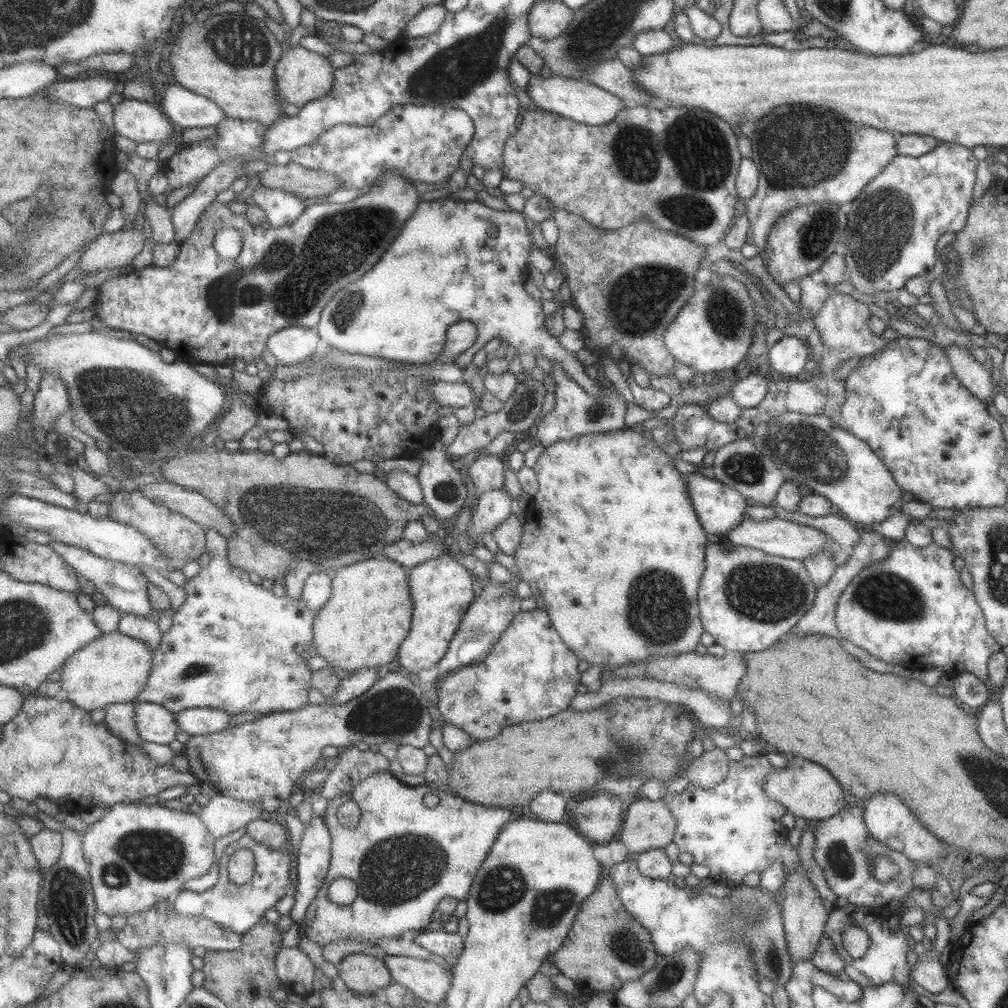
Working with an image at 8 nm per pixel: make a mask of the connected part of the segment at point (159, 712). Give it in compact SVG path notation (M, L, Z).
M143 702L136 704L137 731L148 742L169 744L179 732L177 713L161 704Z

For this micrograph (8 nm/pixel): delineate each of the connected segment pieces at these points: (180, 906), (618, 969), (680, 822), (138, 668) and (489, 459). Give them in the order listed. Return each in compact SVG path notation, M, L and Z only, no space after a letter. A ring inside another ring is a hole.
M243 835L237 842L232 842L218 857L219 879L210 889L203 892L182 889L173 898L177 912L183 916L205 917L227 929L244 935L249 932L262 918L267 910L275 908L279 900L295 888L291 882L291 860L282 849L269 848L254 837ZM239 848L248 848L255 856L255 873L243 885L234 884L229 880L227 862L231 854Z
M601 866L598 885L578 904L566 941L547 959L575 983L583 982L596 991L615 992L623 983L635 980L649 970L658 956L651 946L649 932L631 913L627 914L607 869Z
M774 749L765 753L755 753L753 756L743 755L738 761L728 762L727 776L711 789L689 785L677 794L664 792L661 795L661 801L675 819L672 841L677 845L678 851L691 854L693 863L707 866L708 877L716 883L740 884L746 874L760 873L765 868L769 868L773 862L781 862L785 875L800 868L796 848L791 846L786 839L788 829L780 821L786 810L783 805L767 799L766 792L764 792L766 776L773 770L789 766L790 761L791 758Z
M119 629L86 644L63 666L64 697L86 711L105 709L119 702L135 702L150 683L155 651L145 641L123 634Z
M479 454L471 457L466 463L467 472L473 479L476 489L487 492L495 489L503 489L503 468L505 468L503 455Z

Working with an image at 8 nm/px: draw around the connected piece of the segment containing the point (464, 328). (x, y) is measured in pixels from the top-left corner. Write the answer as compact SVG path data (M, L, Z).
M462 321L459 324L453 324L447 335L445 350L435 362L453 363L460 354L469 350L477 341L478 329L473 322Z

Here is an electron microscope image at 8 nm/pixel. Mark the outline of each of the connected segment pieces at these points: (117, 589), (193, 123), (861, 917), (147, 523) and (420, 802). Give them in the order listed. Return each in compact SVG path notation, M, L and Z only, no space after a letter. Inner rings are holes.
M52 539L49 544L60 553L60 555L85 579L90 580L96 585L107 599L107 604L118 608L123 613L133 613L145 615L146 617L157 617L160 614L153 608L149 598L149 585L145 574L141 573L139 566L127 564L126 562L109 560L81 548L77 545L68 545L64 542Z
M175 82L163 90L161 104L166 115L182 128L215 127L229 117L210 98Z
M847 903L841 907L834 906L828 911L828 917L825 923L823 935L831 939L831 943L835 947L835 952L844 962L844 973L853 982L862 986L879 986L883 983L895 983L904 988L911 989L909 985L910 967L905 959L905 952L909 949L905 936L901 933L903 926L899 923L899 914L894 911L892 905L888 906L863 906ZM851 922L864 928L869 936L869 948L861 958L851 958L842 946L841 934L843 926L851 924Z
M120 490L115 492L110 503L108 516L113 520L129 524L138 529L139 532L150 536L156 547L168 556L168 570L181 570L185 564L191 560L196 560L208 552L208 532L201 524L195 522L190 517L175 512L163 502L150 499L139 490L127 491Z
M390 771L377 773L369 778L366 778L363 780L363 782L360 782L357 786L355 786L355 789L353 789L352 792L341 794L341 796L337 796L337 798L328 803L328 808L323 817L326 820L329 830L331 831L333 839L331 859L332 865L330 866L330 871L327 875L325 884L321 887L318 897L316 898L316 915L314 916L314 919L310 925L300 927L301 937L304 934L305 937L323 949L325 946L335 941L346 940L347 938L357 939L363 943L378 944L379 941L385 938L406 938L411 936L413 933L422 932L425 930L426 926L431 924L431 916L435 914L435 910L440 908L440 902L443 900L443 898L446 896L452 896L453 898L458 898L459 900L464 901L469 898L474 880L478 875L478 870L483 866L483 863L486 862L486 858L490 855L494 842L498 839L498 834L502 831L502 828L505 826L505 824L507 824L507 822L513 820L513 816L515 815L511 813L510 810L503 807L483 809L483 804L475 804L475 802L469 802L461 796L456 796L454 792L449 792L449 789L443 784L435 786L425 783L419 786L407 786L407 784L404 784L400 779L397 779ZM427 794L435 794L439 797L440 802L436 807L429 808L429 806L425 804L425 796L427 796ZM351 799L353 799L353 801L355 801L355 803L358 805L361 813L358 825L353 828L348 828L339 822L339 808L341 808L345 802L349 802ZM339 877L350 878L359 884L358 897L355 899L355 902L349 906L331 903L328 899L330 884Z

